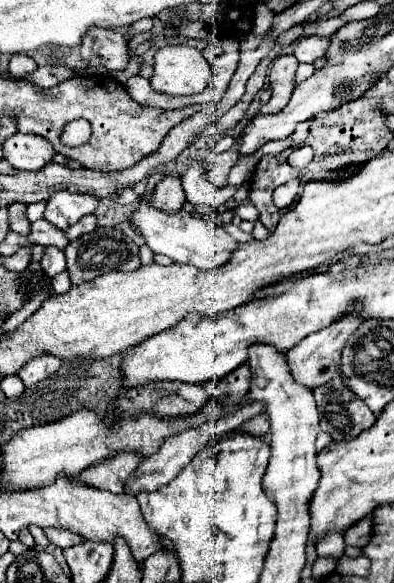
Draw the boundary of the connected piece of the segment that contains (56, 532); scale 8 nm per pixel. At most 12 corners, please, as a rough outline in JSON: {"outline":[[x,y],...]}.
{"outline":[[45,528],[45,534],[59,548],[81,542],[81,536],[59,528]]}

